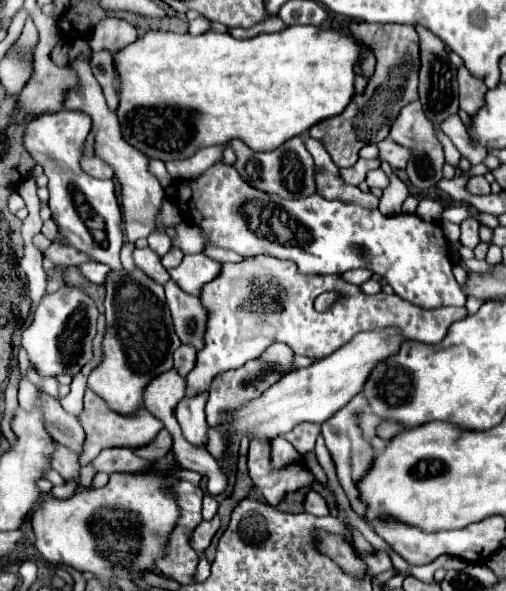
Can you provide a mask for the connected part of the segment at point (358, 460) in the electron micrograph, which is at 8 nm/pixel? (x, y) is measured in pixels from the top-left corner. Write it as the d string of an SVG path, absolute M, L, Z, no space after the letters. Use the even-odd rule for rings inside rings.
M357 394L347 406L345 410L339 410L337 414L333 414L333 418L329 418L329 422L323 424L323 436L325 436L325 444L327 450L331 452L331 458L335 462L335 472L337 472L337 480L343 486L349 504L353 508L353 512L357 516L361 516L363 520L369 522L369 518L365 518L365 502L361 502L361 498L357 498L357 482L361 482L361 478L365 476L365 470L369 470L369 466L373 466L373 456L375 450L371 446L369 440L363 438L363 432L359 428L359 414L367 410L367 402L363 394Z

